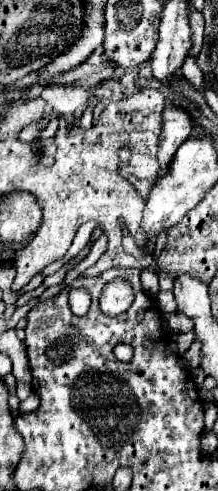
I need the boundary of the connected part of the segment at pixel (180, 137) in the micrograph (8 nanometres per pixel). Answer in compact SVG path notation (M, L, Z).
M168 100L164 108L164 124L158 144L158 164L160 164L158 174L162 174L168 168L176 148L190 138L190 132L192 132L190 116L180 106L172 104L172 100Z

